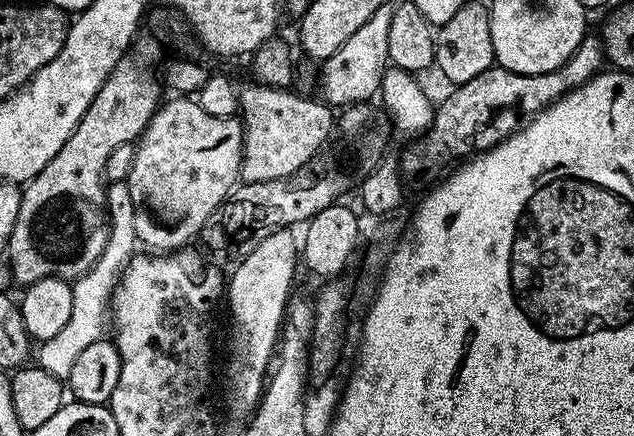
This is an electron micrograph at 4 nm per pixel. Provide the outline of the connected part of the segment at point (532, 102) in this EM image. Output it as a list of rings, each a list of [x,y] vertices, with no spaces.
[[[586,35],[581,41],[581,47],[575,50],[575,54],[563,66],[551,70],[547,74],[515,74],[511,70],[500,66],[494,66],[483,70],[483,74],[475,74],[471,82],[463,82],[452,89],[453,93],[442,104],[436,105],[433,120],[429,127],[420,134],[412,137],[409,144],[402,152],[399,152],[399,171],[406,181],[429,180],[432,181],[444,164],[449,163],[455,156],[468,157],[478,150],[493,148],[508,138],[512,132],[517,131],[523,124],[528,124],[534,116],[538,116],[547,106],[551,106],[563,94],[567,94],[572,88],[579,87],[587,82],[603,68],[603,49],[601,41],[596,35]]]

